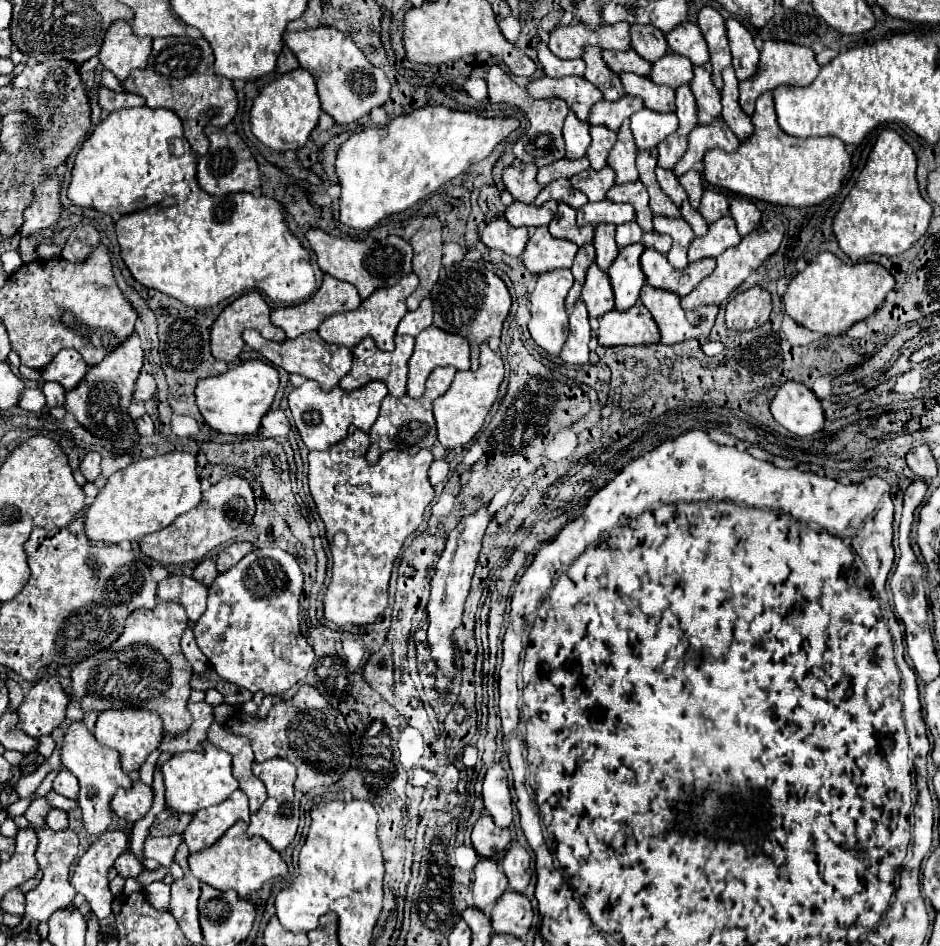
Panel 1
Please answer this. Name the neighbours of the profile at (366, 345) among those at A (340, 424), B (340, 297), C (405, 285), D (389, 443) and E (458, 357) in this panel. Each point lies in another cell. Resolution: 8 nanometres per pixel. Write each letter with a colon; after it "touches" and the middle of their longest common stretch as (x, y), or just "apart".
A: touches (364, 385)
B: apart
C: touches (376, 343)
D: touches (396, 397)
E: touches (407, 365)

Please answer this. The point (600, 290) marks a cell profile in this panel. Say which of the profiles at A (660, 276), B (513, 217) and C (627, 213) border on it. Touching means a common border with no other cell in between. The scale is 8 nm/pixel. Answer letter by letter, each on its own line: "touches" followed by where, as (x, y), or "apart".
A: apart
B: apart
C: apart

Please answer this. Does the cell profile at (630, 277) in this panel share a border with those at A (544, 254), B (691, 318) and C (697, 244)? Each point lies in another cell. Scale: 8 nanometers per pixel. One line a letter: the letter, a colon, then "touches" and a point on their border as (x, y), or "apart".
A: apart
B: touches (640, 292)
C: apart

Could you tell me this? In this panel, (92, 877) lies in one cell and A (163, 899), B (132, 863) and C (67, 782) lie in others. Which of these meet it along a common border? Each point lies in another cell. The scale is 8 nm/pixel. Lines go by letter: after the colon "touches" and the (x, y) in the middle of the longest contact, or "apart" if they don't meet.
A: apart
B: touches (118, 857)
C: apart

